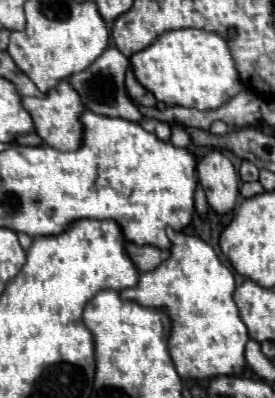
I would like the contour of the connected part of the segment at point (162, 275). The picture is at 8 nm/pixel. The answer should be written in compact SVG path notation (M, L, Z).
M174 229L166 233L172 241L170 257L156 269L142 273L136 287L122 289L120 299L164 311L170 317L168 353L180 377L204 381L218 375L240 375L246 365L244 345L248 341L248 331L232 299L236 289L232 271L200 237Z

